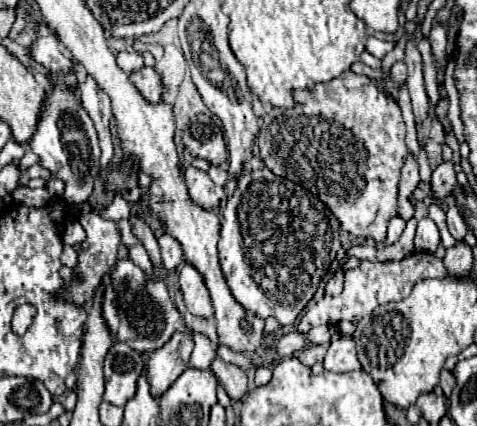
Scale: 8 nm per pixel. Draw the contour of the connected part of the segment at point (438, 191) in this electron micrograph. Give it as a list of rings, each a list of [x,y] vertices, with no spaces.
[[[443,161],[439,167],[433,169],[433,175],[431,175],[431,191],[433,191],[433,199],[437,203],[441,203],[443,199],[447,199],[455,185],[457,185],[457,179],[455,179],[455,169],[453,169],[453,163],[451,161]]]

